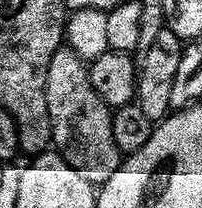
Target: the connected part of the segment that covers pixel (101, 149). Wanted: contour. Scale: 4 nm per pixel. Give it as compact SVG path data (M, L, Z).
M67 44L58 46L51 56L51 64L47 64L45 99L56 153L88 182L107 181L123 164L122 150L116 146L112 135L113 115L95 88L91 88L86 59L80 58Z

